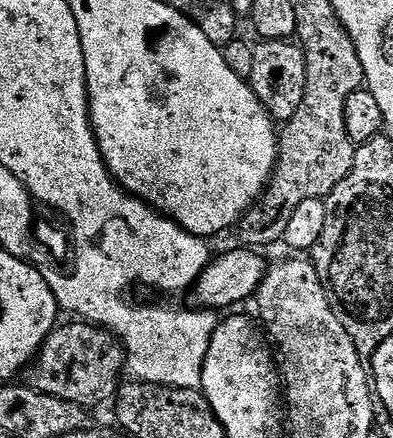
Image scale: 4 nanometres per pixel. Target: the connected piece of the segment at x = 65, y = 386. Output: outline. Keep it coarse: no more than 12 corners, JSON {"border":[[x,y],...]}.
{"border":[[80,320],[41,348],[32,385],[86,408],[116,399],[120,341]]}

